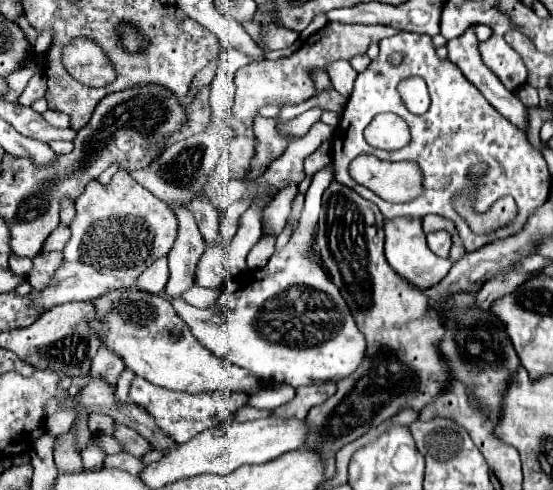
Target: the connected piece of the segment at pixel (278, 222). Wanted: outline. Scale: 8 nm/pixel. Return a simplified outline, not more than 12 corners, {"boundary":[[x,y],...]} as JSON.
{"boundary":[[288,184],[270,204],[262,238],[278,238],[286,226],[296,186]]}

